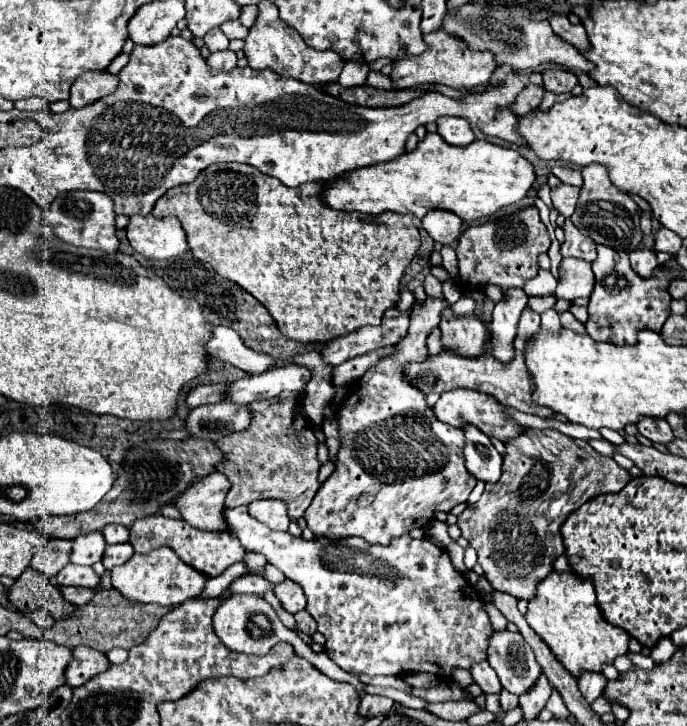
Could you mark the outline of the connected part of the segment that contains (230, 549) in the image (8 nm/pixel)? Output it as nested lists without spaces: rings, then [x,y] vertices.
[[[161,514],[157,516],[145,516],[141,520],[137,520],[133,526],[131,526],[131,538],[129,542],[133,544],[135,552],[139,554],[149,554],[151,550],[155,548],[161,548],[161,546],[169,546],[177,552],[177,556],[201,570],[203,574],[207,576],[219,576],[225,568],[229,568],[231,564],[243,560],[245,556],[245,550],[241,546],[241,542],[231,534],[231,532],[207,532],[207,530],[197,530],[189,524],[185,524],[183,520],[173,520],[173,518],[165,518]]]

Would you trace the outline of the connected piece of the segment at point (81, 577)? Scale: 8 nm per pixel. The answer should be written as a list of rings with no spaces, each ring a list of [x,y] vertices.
[[[67,564],[55,576],[55,584],[59,584],[59,586],[87,586],[87,588],[97,588],[99,586],[99,576],[93,572],[91,566]]]

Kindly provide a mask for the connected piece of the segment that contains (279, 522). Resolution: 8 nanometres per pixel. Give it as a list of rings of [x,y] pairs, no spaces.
[[[269,498],[253,500],[249,504],[249,514],[253,518],[257,518],[259,522],[263,522],[265,526],[269,526],[271,530],[285,532],[289,526],[287,510],[285,510],[285,504],[281,500],[269,500]]]

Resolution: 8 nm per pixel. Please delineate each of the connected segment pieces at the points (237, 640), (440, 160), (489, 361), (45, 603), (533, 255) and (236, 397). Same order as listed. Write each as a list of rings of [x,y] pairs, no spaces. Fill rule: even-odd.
[[[231,594],[229,598],[221,600],[221,604],[217,606],[215,614],[213,614],[213,626],[215,626],[215,634],[219,636],[219,640],[229,646],[231,650],[237,650],[237,652],[247,652],[247,654],[267,654],[271,650],[271,646],[275,646],[277,642],[289,642],[295,646],[295,650],[307,658],[315,668],[321,668],[323,674],[327,674],[329,678],[335,678],[335,680],[343,680],[343,682],[349,682],[361,696],[365,694],[365,688],[367,684],[363,684],[357,676],[351,676],[351,674],[345,674],[345,670],[341,670],[339,666],[333,666],[333,662],[329,662],[329,656],[325,652],[321,654],[315,654],[309,644],[305,644],[295,632],[291,632],[289,628],[283,626],[283,622],[279,620],[279,616],[275,614],[273,606],[263,598],[263,596],[257,596],[257,594]],[[253,614],[265,614],[271,622],[271,628],[269,630],[263,630],[259,628],[251,618]]]
[[[427,134],[423,142],[417,144],[413,152],[401,154],[397,162],[381,162],[373,166],[365,166],[345,174],[341,180],[327,184],[323,200],[335,210],[359,210],[365,214],[379,214],[379,212],[399,212],[399,214],[413,214],[419,220],[429,210],[451,210],[463,220],[479,220],[485,216],[495,214],[499,208],[521,202],[531,186],[535,184],[537,174],[529,160],[525,160],[517,150],[503,148],[491,144],[487,140],[475,140],[469,146],[451,146],[439,134]]]
[[[529,307],[523,310],[518,323],[517,336],[514,340],[515,358],[509,364],[495,362],[491,356],[485,356],[485,358],[457,358],[455,354],[443,352],[443,354],[437,354],[437,356],[427,356],[423,362],[409,362],[405,366],[405,380],[411,386],[415,386],[419,392],[423,392],[423,394],[433,394],[433,392],[435,394],[443,394],[443,392],[453,390],[453,388],[469,388],[469,390],[491,394],[501,404],[517,408],[519,412],[537,414],[541,418],[551,418],[553,410],[545,410],[545,406],[537,406],[531,400],[531,394],[529,394],[529,374],[525,374],[524,338],[539,329],[540,323],[540,314]]]
[[[29,568],[9,588],[9,600],[19,612],[33,612],[45,608],[55,620],[69,618],[77,606],[61,596],[59,586],[51,584],[41,572]]]
[[[535,206],[517,210],[511,216],[485,222],[479,226],[467,228],[457,244],[457,286],[467,292],[475,288],[485,288],[489,284],[497,284],[501,290],[523,288],[527,280],[537,276],[539,264],[537,256],[549,250],[549,234],[545,224],[539,218],[539,210]]]
[[[287,364],[287,368],[273,368],[251,378],[229,382],[229,394],[225,394],[223,400],[249,404],[255,400],[275,398],[281,392],[301,392],[309,378],[309,368],[299,364]]]

